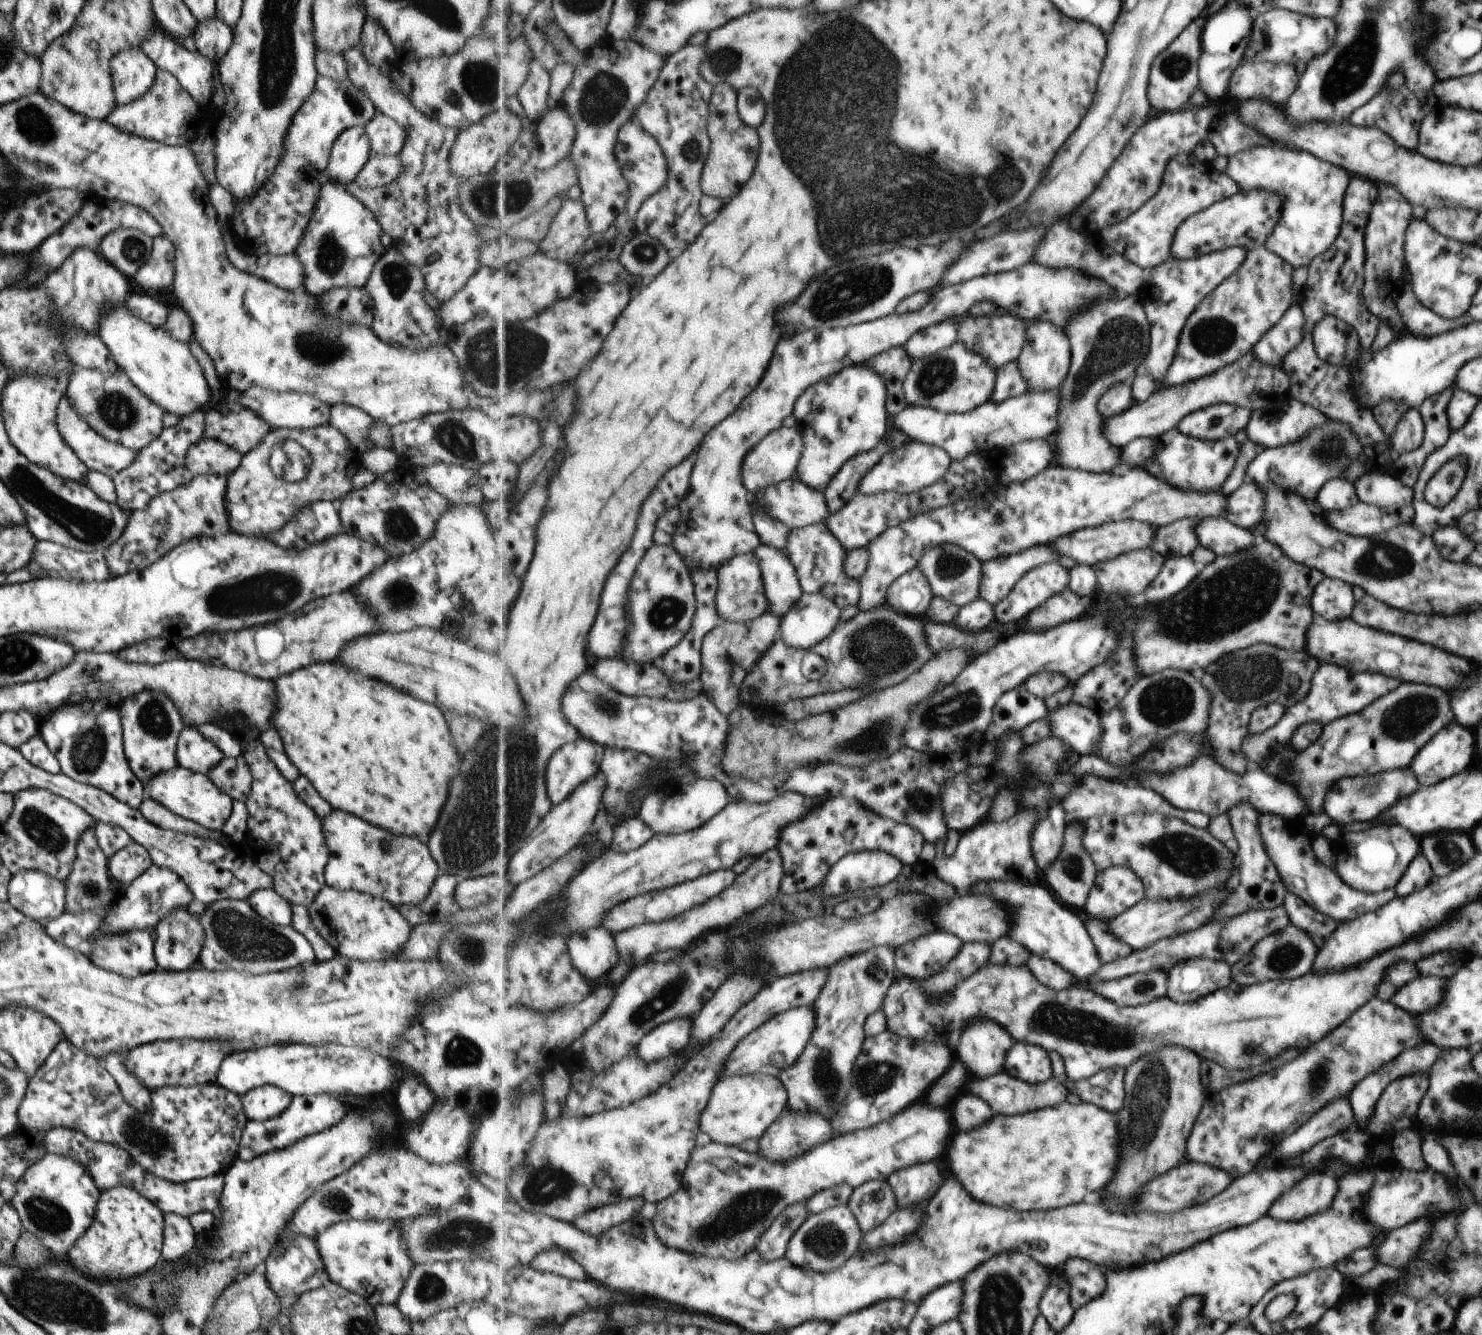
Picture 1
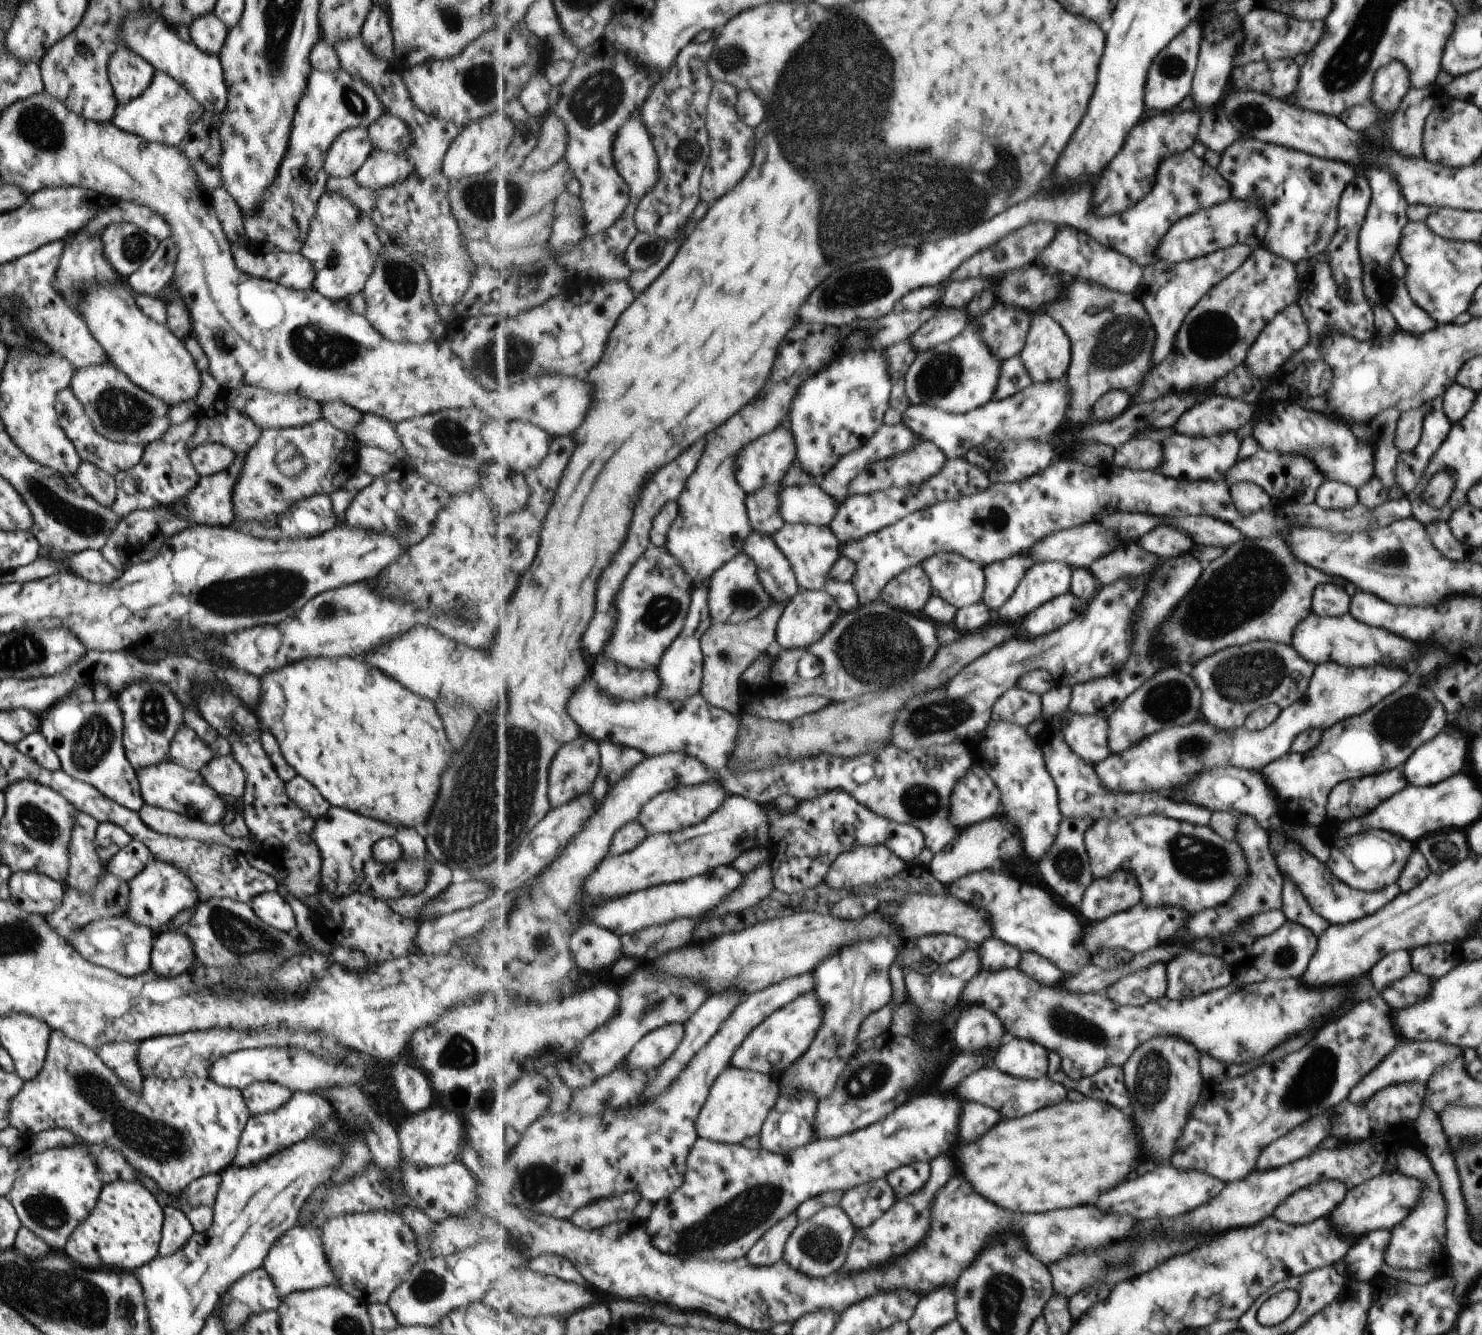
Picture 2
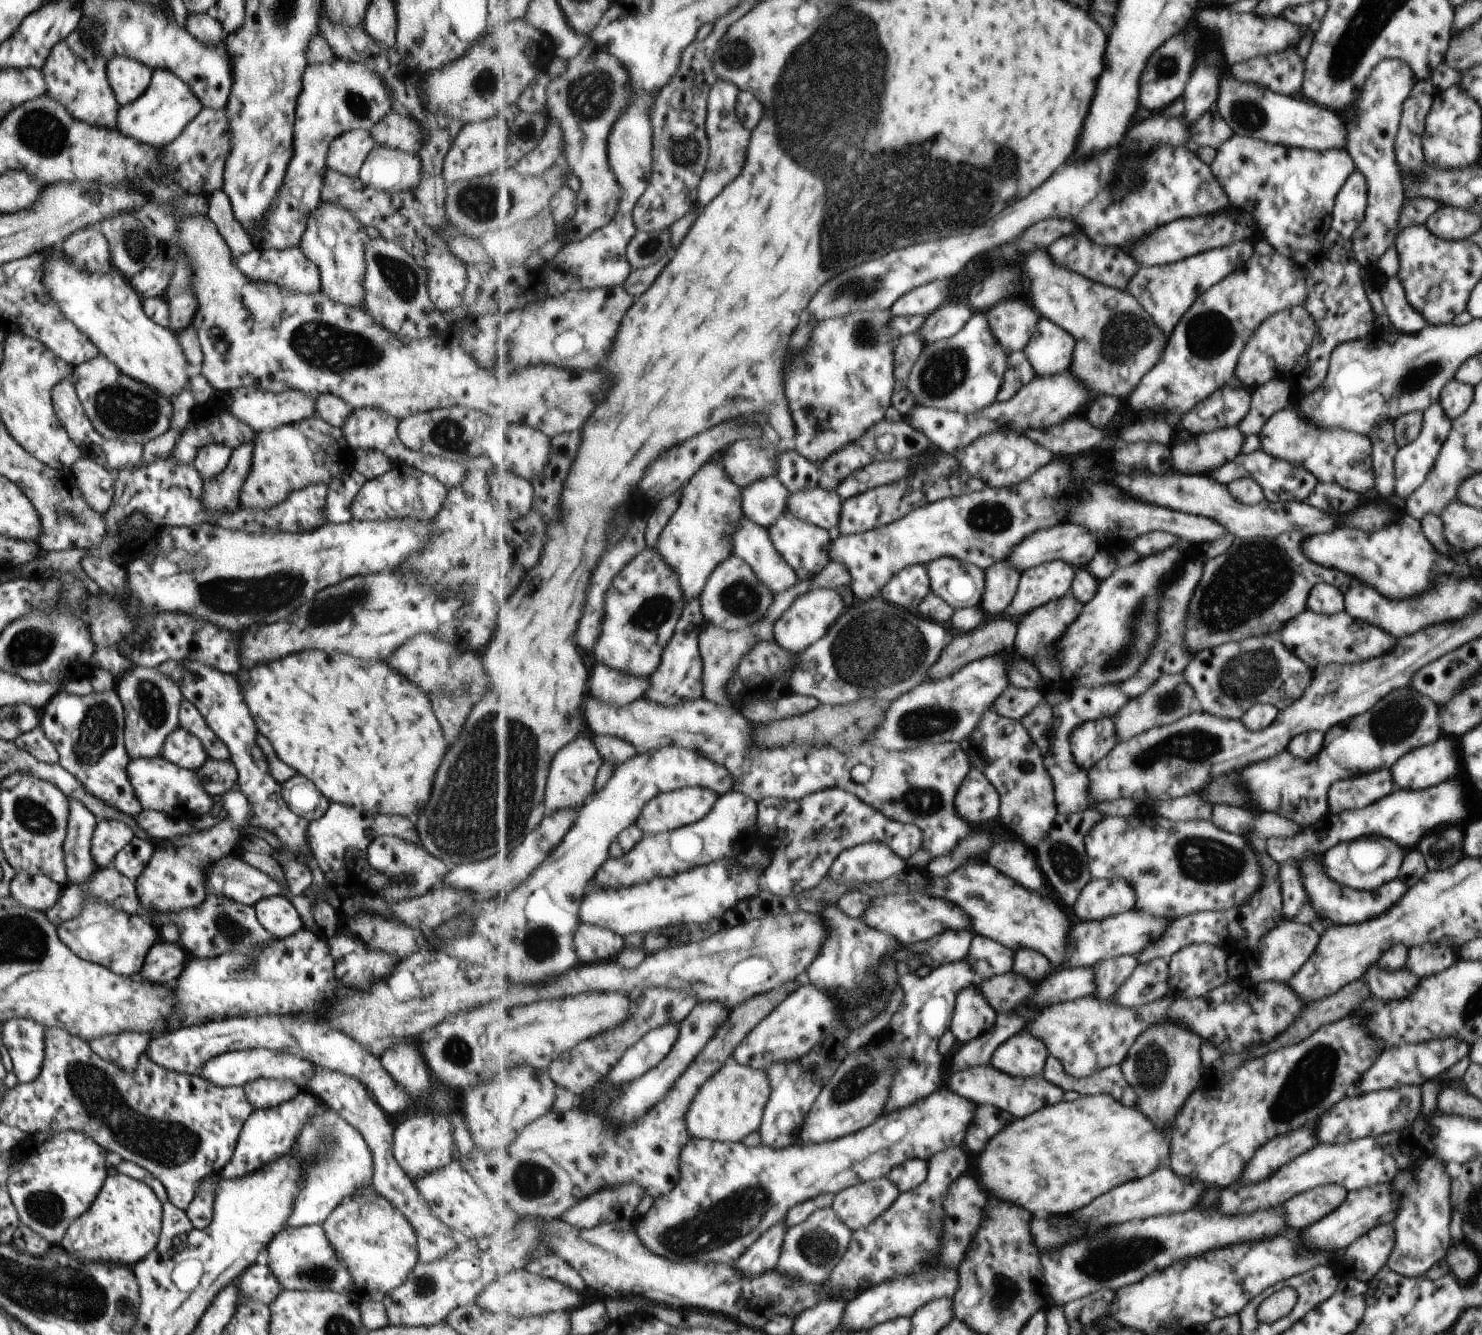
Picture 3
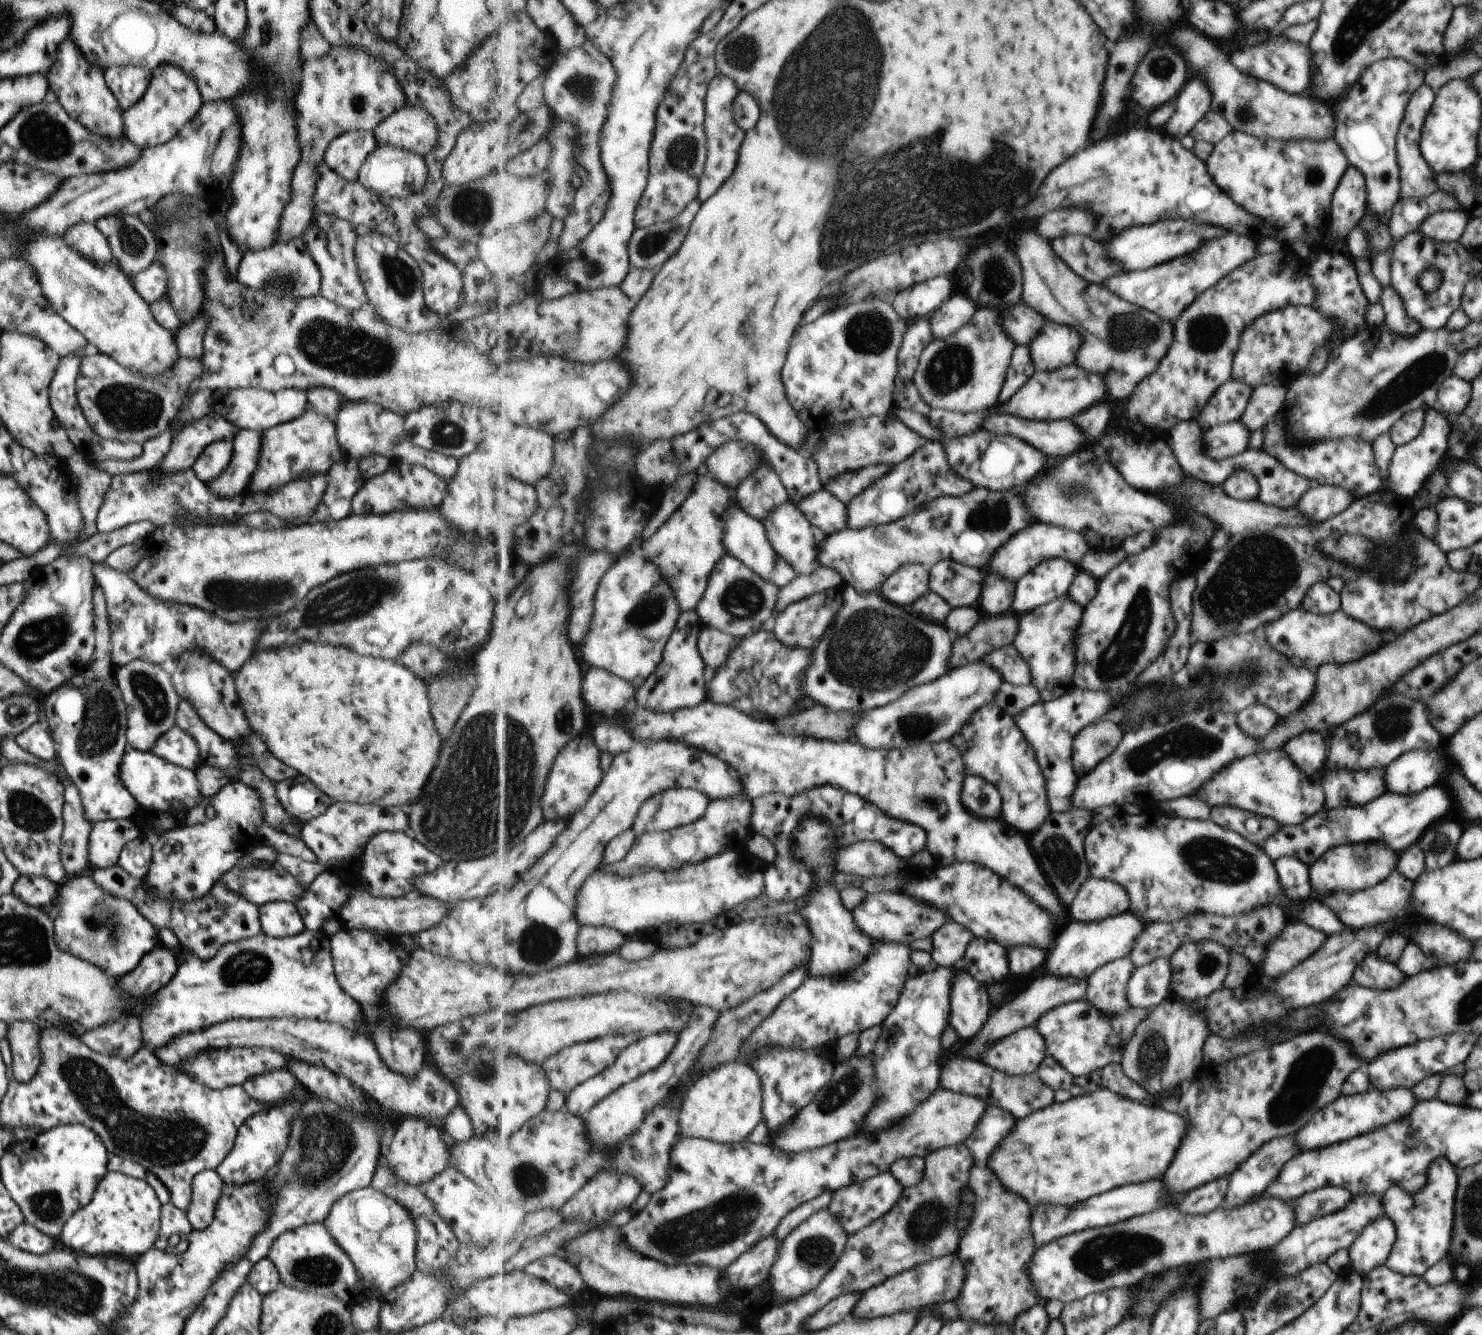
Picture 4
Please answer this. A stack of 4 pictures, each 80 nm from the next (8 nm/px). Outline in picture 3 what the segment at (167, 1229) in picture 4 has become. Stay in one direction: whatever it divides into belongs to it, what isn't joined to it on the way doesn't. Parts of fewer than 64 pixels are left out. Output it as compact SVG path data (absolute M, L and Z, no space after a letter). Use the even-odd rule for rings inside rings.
M168 1201L161 1206L161 1211L160 1234L154 1250L160 1254L164 1254L174 1249L173 1238L175 1236L184 1238L192 1230L192 1225L186 1218L185 1212L177 1209Z

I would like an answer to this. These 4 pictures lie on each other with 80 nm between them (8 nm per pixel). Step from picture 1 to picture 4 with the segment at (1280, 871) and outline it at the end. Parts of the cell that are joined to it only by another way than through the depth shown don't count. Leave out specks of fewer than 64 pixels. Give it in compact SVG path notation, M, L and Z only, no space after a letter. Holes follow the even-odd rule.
M1391 870L1389 876L1381 883L1367 888L1365 890L1349 892L1331 892L1331 894L1323 894L1319 899L1321 904L1325 904L1337 917L1344 922L1345 927L1349 929L1363 928L1363 926L1377 926L1377 924L1385 924L1385 922L1393 922L1403 918L1409 912L1409 892L1411 892L1411 882L1405 880L1403 876L1397 873L1397 870Z

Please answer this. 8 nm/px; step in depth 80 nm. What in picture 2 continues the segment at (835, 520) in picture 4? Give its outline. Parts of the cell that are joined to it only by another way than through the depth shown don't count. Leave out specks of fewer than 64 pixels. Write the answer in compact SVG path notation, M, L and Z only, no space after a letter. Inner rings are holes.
M818 483L784 486L779 500L784 522L819 527L830 527L842 505Z

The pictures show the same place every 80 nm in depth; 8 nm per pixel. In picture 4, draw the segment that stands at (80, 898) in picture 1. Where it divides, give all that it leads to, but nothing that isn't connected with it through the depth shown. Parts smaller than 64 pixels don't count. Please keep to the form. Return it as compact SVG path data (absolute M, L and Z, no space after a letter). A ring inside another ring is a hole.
M57 754L53 758L57 766L57 778L63 786L62 832L59 858L66 877L73 877L90 871L87 862L87 840L91 822L85 820L78 791L65 774Z

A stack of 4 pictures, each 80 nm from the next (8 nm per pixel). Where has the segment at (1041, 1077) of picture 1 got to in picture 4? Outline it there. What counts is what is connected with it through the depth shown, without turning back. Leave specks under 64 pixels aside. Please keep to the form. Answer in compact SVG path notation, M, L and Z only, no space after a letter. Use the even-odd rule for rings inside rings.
M1031 1026L995 1042L983 1060L1010 1076L1022 1076L1037 1073L1047 1056L1045 1038L1036 1026Z

